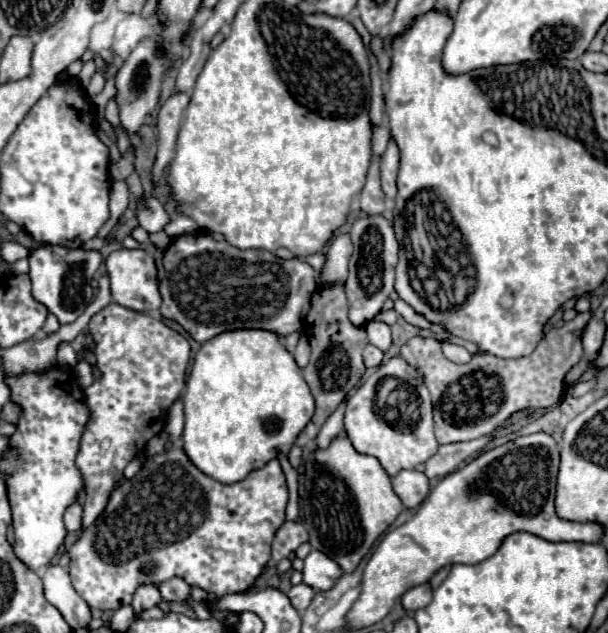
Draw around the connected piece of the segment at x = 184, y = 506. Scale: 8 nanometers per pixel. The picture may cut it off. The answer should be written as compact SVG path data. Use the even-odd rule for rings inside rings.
M169 447L167 451L149 457L131 481L123 481L113 491L105 511L91 527L81 531L79 539L69 549L67 571L75 591L87 601L89 607L101 611L115 611L121 605L131 603L139 583L159 585L175 575L217 597L243 593L255 585L263 567L271 559L271 541L275 531L285 521L287 501L287 483L277 459L249 473L245 481L223 485L203 475L189 461L183 449Z

